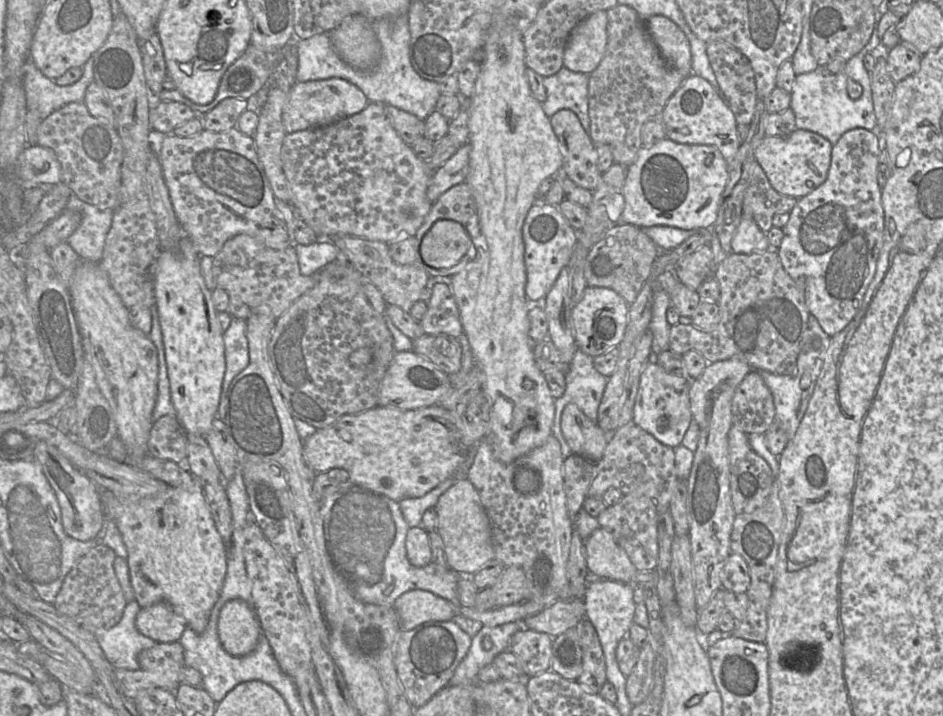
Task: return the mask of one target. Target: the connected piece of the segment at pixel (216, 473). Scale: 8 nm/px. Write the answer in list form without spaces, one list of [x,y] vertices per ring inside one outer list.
[[[187,433],[187,468],[202,482],[225,483],[205,437]]]

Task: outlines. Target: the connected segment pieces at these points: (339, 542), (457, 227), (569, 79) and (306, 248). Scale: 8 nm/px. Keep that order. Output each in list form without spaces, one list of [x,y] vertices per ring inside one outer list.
[[[349,480],[337,492],[318,502],[332,562],[359,600],[393,607],[400,595],[420,589],[450,601],[457,608],[461,607],[457,593],[458,572],[433,562],[424,567],[415,567],[409,562],[405,541],[410,527],[399,502]]]
[[[441,219],[424,235],[420,254],[433,268],[451,268],[460,262],[471,244],[467,230],[459,222]]]
[[[563,67],[556,74],[544,77],[543,85],[546,89],[546,100],[542,103],[545,114],[551,117],[559,110],[569,109],[577,115],[588,132],[589,74],[572,72]]]
[[[319,238],[310,245],[293,244],[302,275],[314,276],[327,264],[336,260],[338,249],[328,239]]]

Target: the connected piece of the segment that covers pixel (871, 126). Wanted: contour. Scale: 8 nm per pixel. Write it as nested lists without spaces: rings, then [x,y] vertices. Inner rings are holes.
[[[859,52],[847,60],[842,73],[831,74],[824,67],[818,66],[812,72],[796,75],[790,92],[790,107],[795,114],[797,129],[818,133],[833,145],[845,132],[855,128],[864,128],[879,135],[873,107],[870,72],[864,66],[866,55],[866,52]],[[848,79],[862,86],[862,94],[857,100],[851,99],[848,95]]]

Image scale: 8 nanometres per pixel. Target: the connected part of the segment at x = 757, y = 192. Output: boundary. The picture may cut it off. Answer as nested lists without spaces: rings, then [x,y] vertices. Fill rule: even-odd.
[[[758,162],[751,164],[750,182],[743,199],[743,215],[751,216],[765,234],[773,227],[774,215],[790,213],[798,200],[777,192]]]

